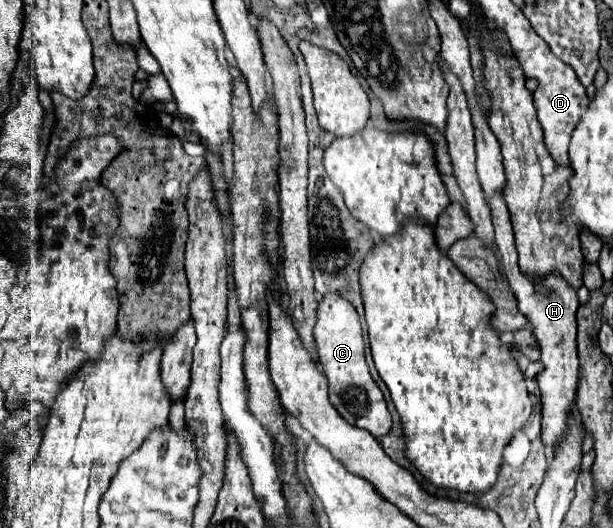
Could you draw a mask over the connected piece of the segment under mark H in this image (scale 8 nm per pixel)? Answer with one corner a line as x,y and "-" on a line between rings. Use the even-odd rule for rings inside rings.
495,193
493,199
487,201
491,209
491,219
495,227
495,245
497,253
503,263
503,271
507,275
507,281
519,301
519,311
529,317
529,323
533,327
533,335
537,337
541,345
541,361
545,369
537,375
537,383
541,389
541,403
543,403
543,443
545,445
557,445
563,439
565,427
567,427
567,417
573,409
573,399
577,393
577,377
579,377
579,359
577,359
577,347
575,347
575,313
579,307
577,291
561,279
561,275
553,273
547,275
547,279
541,283
541,287
535,287
525,273
519,269
517,261
517,251
515,251
515,237
513,229
509,223
509,211
505,207
505,199
501,193

